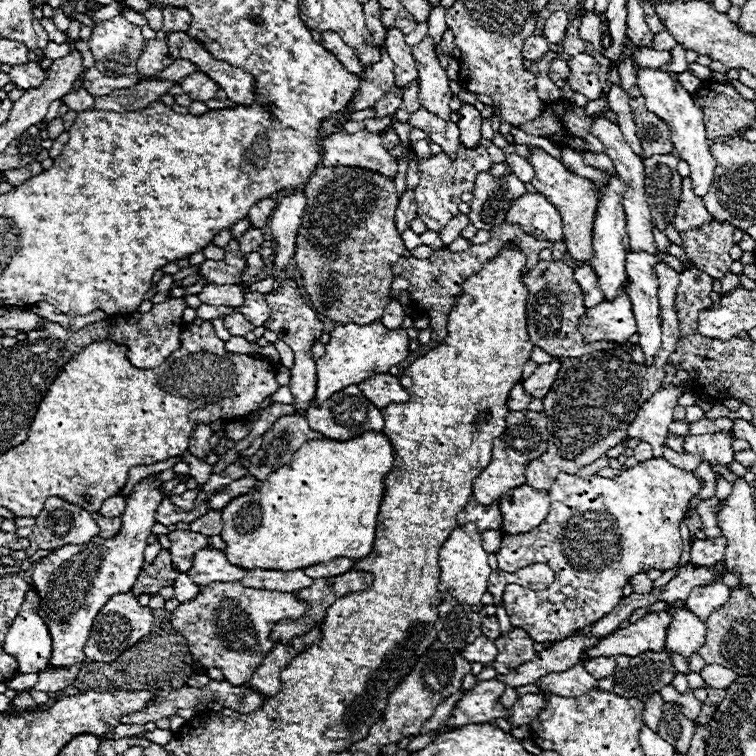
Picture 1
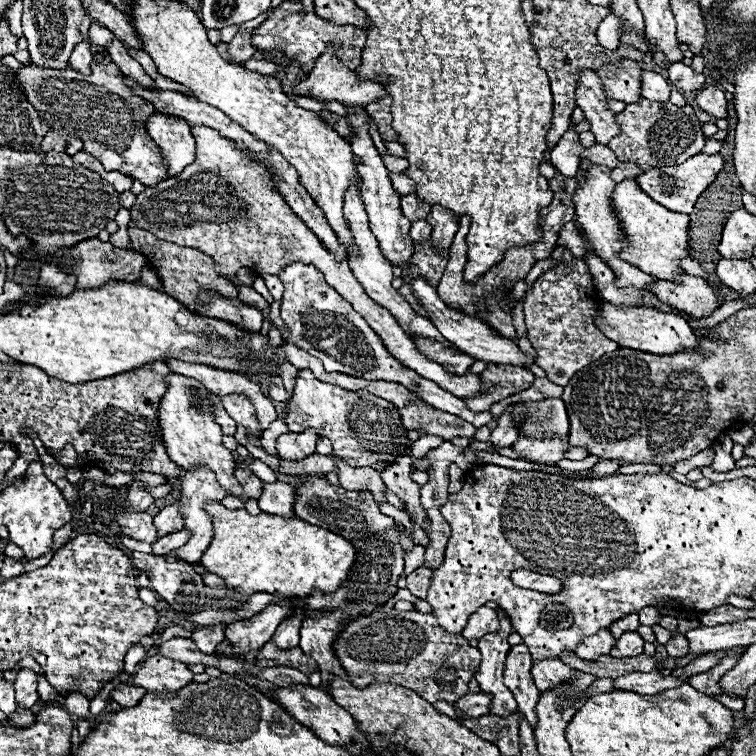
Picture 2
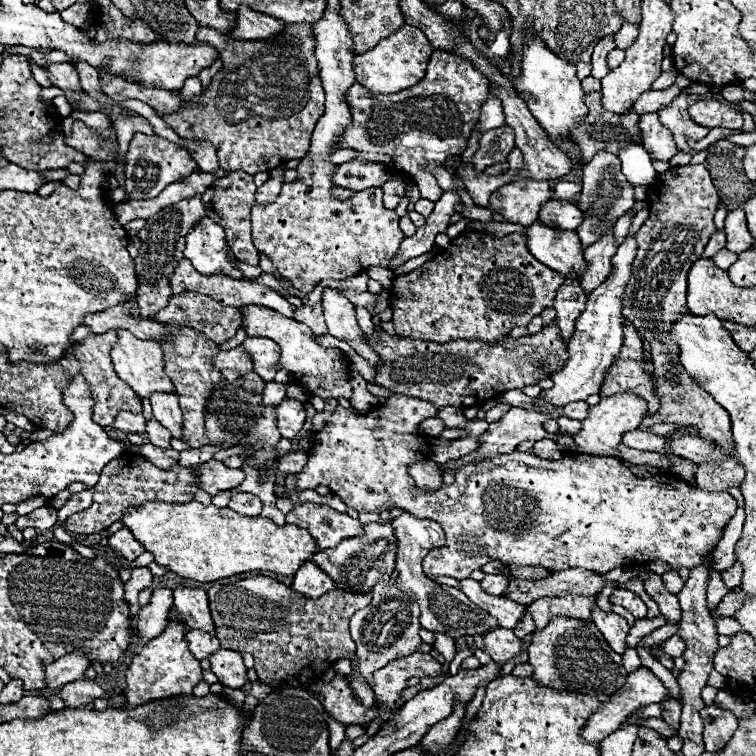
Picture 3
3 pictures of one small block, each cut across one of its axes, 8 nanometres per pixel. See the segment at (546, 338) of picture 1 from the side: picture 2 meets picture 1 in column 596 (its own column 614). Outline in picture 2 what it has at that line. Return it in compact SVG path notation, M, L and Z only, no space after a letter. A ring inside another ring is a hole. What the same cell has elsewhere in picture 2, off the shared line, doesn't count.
M578 258L558 262L554 268L536 278L534 286L524 296L528 340L538 352L536 364L544 368L546 376L558 386L566 386L574 372L594 360L600 360L606 352L620 348L614 342L606 342L606 336L594 326L594 316L598 312L598 308L594 308L594 300L600 300L600 296L594 290L586 264Z

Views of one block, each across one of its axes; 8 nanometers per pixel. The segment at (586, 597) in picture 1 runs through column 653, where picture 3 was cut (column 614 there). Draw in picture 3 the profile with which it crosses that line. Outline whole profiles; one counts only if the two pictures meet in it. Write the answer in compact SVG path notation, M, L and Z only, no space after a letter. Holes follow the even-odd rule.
M396 394L396 396L390 396L388 398L388 404L382 404L370 412L352 412L352 410L346 410L346 408L338 408L332 416L330 416L330 422L324 430L316 432L314 434L314 446L308 450L308 464L302 472L296 474L296 486L298 490L314 490L316 486L328 486L336 496L340 496L344 500L346 506L350 508L356 508L358 512L382 512L386 508L402 508L406 512L410 512L412 516L416 518L426 518L426 520L434 520L438 522L444 532L446 532L446 544L442 548L434 548L432 552L428 552L428 556L424 558L424 572L426 576L452 576L452 578L458 578L458 580L464 580L464 578L470 578L470 572L472 570L478 570L482 568L484 564L488 564L490 560L500 560L502 564L510 566L510 564L516 564L516 566L544 566L548 570L566 570L566 568L584 568L584 570L592 570L592 572L600 572L600 574L606 574L608 570L614 570L614 568L620 568L624 566L626 562L654 562L654 560L662 560L670 566L670 572L680 572L682 568L688 568L688 570L694 570L698 564L702 564L702 560L716 548L718 540L722 538L722 532L728 524L728 520L734 516L736 512L736 500L728 494L728 492L710 492L710 490L702 490L702 488L694 488L690 484L686 484L684 480L678 480L674 476L650 476L650 478L638 478L634 476L628 468L622 466L620 460L616 458L590 458L586 454L566 454L566 458L562 460L540 460L538 456L534 454L526 454L526 452L510 452L510 454L504 454L500 458L490 458L490 460L482 460L482 462L476 462L476 464L468 464L464 468L458 468L458 470L452 470L454 476L456 476L456 482L452 486L442 486L438 488L436 492L424 492L420 488L414 486L414 480L408 476L408 466L418 462L418 460L424 460L428 456L428 446L424 442L424 436L420 432L420 422L424 418L434 418L438 412L438 408L434 408L430 402L426 400L420 400L420 398L414 398L414 396L404 396L404 394Z

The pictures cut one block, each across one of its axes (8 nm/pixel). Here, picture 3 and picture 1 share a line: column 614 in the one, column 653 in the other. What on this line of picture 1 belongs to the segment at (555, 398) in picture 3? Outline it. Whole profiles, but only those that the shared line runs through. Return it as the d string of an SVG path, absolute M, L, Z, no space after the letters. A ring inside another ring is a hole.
M628 252L626 254L626 294L630 298L634 316L636 316L636 324L638 324L638 334L640 334L640 348L646 356L646 364L652 364L658 348L660 348L660 336L662 336L662 328L660 328L660 320L658 320L658 312L660 312L660 304L658 304L658 278L654 272L654 266L658 262L668 262L674 270L680 268L678 260L670 254L658 252L658 254L648 254L648 252Z

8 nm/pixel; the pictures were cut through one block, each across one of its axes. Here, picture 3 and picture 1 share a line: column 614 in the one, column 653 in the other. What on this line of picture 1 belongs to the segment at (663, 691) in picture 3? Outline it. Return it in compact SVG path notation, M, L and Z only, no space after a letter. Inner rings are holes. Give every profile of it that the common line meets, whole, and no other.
M654 692L654 694L648 696L648 700L644 702L644 712L642 712L642 716L644 716L644 724L646 724L648 728L652 728L652 730L658 728L658 722L660 722L660 718L662 718L662 706L664 706L664 702L662 702L660 692Z

